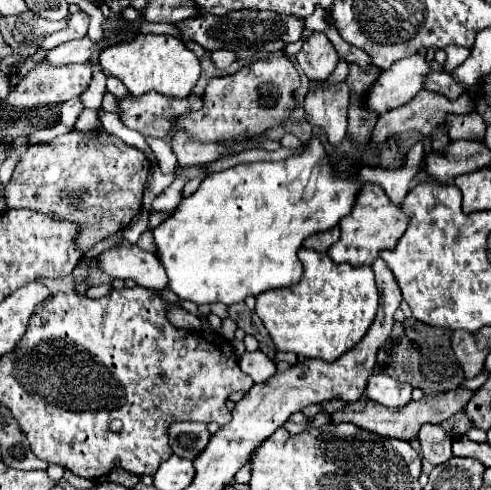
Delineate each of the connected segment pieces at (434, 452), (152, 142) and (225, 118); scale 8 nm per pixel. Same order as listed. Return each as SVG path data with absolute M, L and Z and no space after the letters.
M425 425L421 427L421 431L417 433L417 439L421 443L421 451L423 451L423 457L433 463L433 465L441 465L445 461L449 461L453 457L451 453L451 435L447 435L443 431L441 425Z
M146 136L146 144L154 151L158 159L158 165L165 174L172 173L175 169L177 158L172 152L171 142Z
M269 57L243 67L229 77L209 79L203 95L203 107L195 113L177 117L171 125L171 135L185 131L199 143L231 143L241 141L243 135L261 135L269 129L281 127L295 109L295 91L299 87L299 73L287 57Z

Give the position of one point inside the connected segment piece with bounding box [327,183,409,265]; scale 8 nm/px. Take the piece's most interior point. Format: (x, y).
(376, 223)

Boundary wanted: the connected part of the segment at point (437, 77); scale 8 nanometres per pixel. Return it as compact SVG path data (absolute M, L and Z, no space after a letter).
M431 71L425 79L425 89L443 93L449 101L455 101L463 93L463 87L457 85L447 71Z

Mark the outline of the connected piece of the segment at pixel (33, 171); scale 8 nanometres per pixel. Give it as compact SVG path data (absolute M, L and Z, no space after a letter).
M71 131L55 137L53 141L35 143L29 147L29 151L21 157L19 165L15 167L13 177L5 185L5 201L11 209L31 209L49 215L51 219L81 223L77 247L81 247L81 253L87 255L95 243L121 231L141 211L141 197L145 189L145 179L149 175L149 167L151 161L143 155L143 151L139 151L133 145L127 145L115 135L95 131Z

